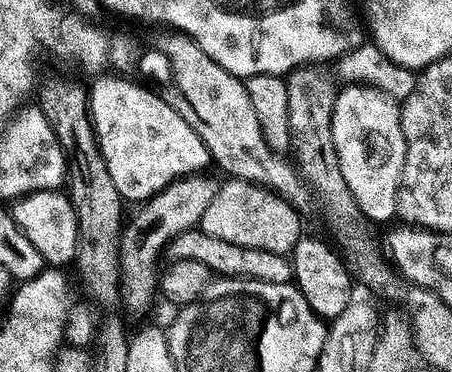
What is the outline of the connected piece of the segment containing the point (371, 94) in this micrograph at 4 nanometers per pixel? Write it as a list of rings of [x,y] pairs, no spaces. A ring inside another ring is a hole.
[[[347,85],[336,100],[332,136],[336,140],[336,154],[340,156],[340,172],[359,211],[374,222],[395,221],[406,163],[401,105],[371,86]]]

